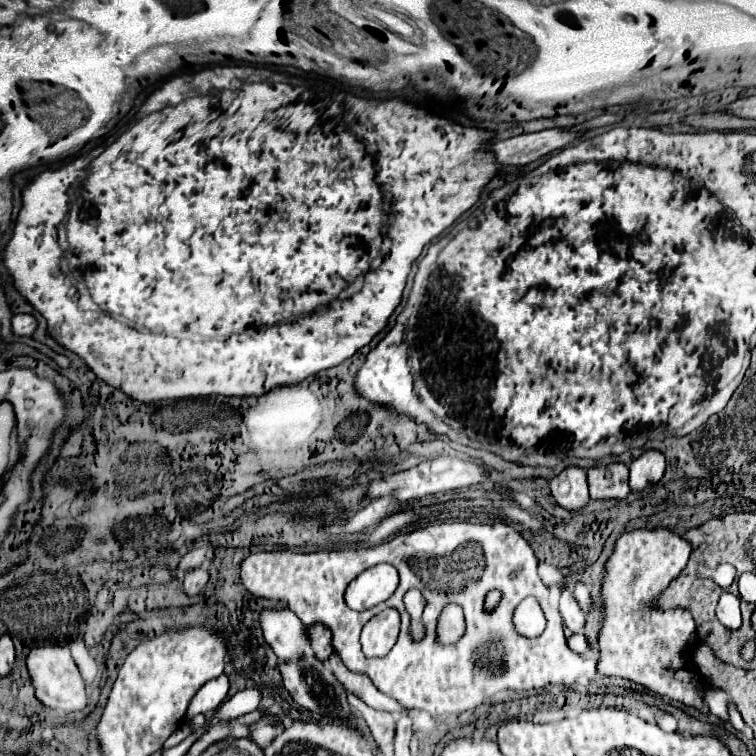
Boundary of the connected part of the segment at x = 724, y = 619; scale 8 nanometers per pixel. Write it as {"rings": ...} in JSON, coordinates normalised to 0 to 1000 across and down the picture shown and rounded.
{"rings":[[[964,783],[955,784],[947,803],[947,815],[962,832],[976,832],[981,825],[979,792]]]}

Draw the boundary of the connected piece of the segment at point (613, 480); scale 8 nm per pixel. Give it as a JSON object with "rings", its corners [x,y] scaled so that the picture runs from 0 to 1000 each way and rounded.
{"rings":[[[824,611],[782,616],[776,638],[782,659],[827,659],[832,653],[832,619]]]}

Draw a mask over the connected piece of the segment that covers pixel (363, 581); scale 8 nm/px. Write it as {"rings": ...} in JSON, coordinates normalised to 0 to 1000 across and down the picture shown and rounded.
{"rings":[[[499,746],[478,757],[459,778],[456,796],[467,807],[485,807],[509,796],[525,780],[528,762],[517,746]]]}

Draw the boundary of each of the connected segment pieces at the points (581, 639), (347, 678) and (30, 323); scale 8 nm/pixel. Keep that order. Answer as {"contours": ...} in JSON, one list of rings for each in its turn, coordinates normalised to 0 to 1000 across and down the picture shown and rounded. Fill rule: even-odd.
{"contours":[[[[758,839],[758,841],[753,841],[750,844],[750,852],[755,854],[755,860],[761,860],[761,862],[776,862],[779,857],[776,857],[776,847],[774,847],[774,841],[771,839]]],[[[443,862],[435,868],[433,878],[435,878],[435,884],[440,886],[440,892],[446,894],[446,899],[456,907],[456,913],[472,918],[485,934],[491,934],[491,937],[496,937],[496,939],[509,939],[509,942],[517,942],[517,944],[536,939],[536,937],[533,937],[528,929],[522,929],[520,923],[504,918],[485,894],[470,892],[470,889],[459,886],[456,878],[451,876],[451,870],[448,870]]],[[[22,415],[15,421],[15,437],[20,444],[41,444],[49,434],[49,426],[38,415]]]]}

